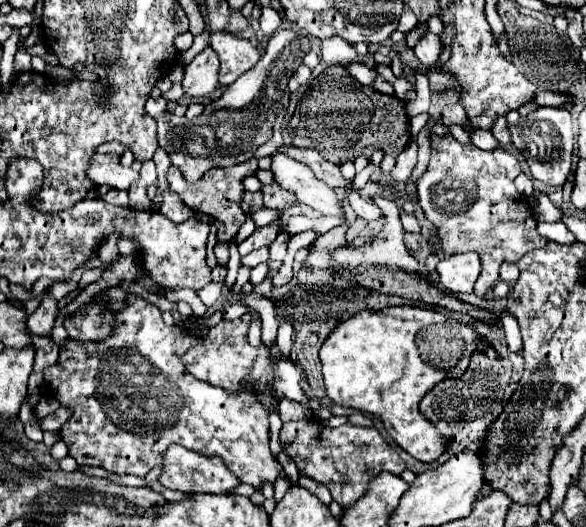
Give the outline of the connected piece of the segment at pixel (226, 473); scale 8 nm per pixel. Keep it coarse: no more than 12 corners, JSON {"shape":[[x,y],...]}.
{"shape":[[181,445],[165,453],[159,481],[177,491],[241,485],[219,455]]}

